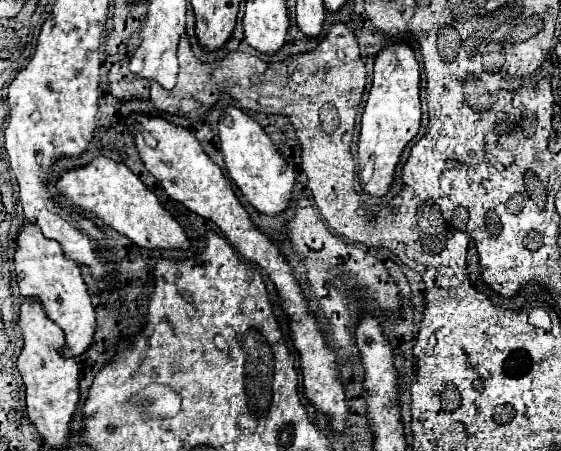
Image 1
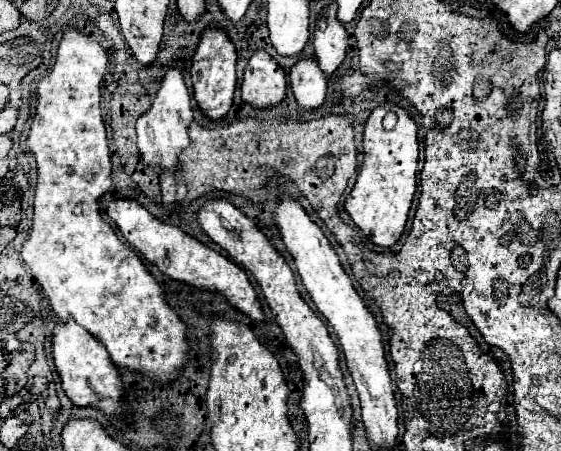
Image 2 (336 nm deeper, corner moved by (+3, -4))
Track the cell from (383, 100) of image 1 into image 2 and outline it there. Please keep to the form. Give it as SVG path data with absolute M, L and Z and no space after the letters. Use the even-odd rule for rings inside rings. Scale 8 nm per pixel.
M389 101L375 107L365 123L363 165L355 187L345 199L345 211L355 221L355 225L373 243L381 247L391 247L405 229L413 193L417 189L417 157L419 157L417 125L409 115L409 111ZM387 111L395 111L399 117L395 129L391 131L385 131L381 127L381 119L385 117Z

